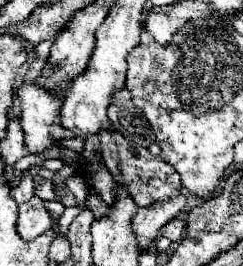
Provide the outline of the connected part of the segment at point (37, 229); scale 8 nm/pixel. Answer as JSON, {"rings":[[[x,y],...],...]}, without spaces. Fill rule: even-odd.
{"rings":[[[33,196],[29,202],[19,204],[17,232],[19,236],[23,236],[23,240],[35,240],[51,226],[53,226],[53,220],[51,220],[51,214],[45,210],[43,200]]]}

